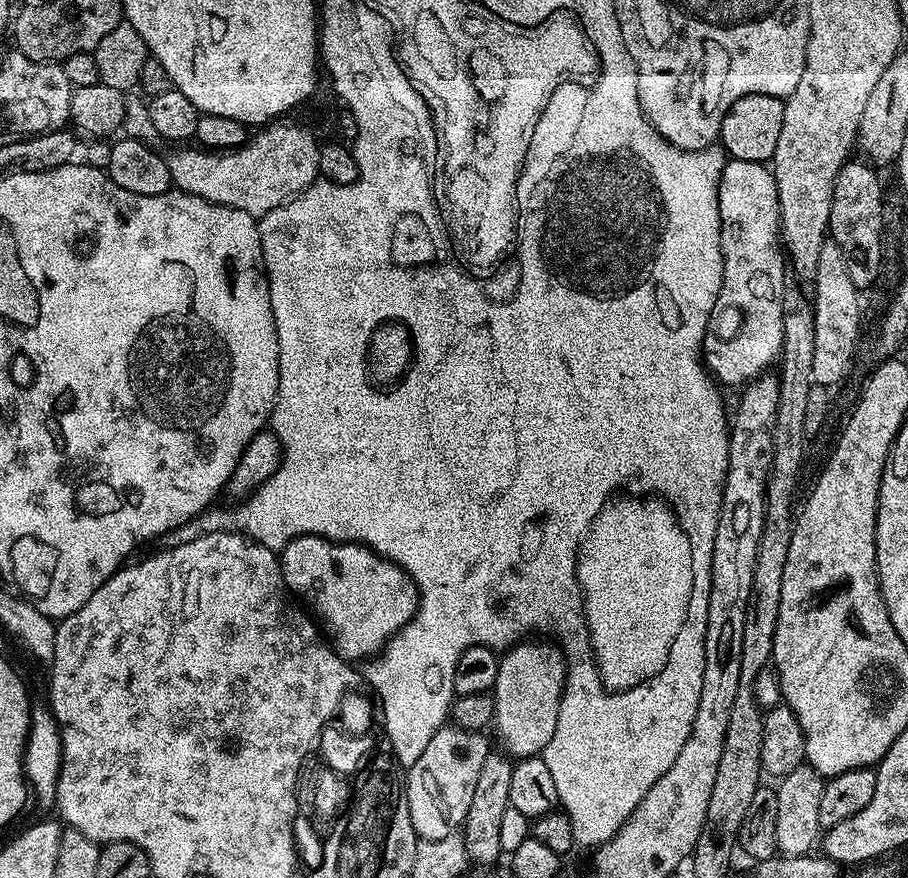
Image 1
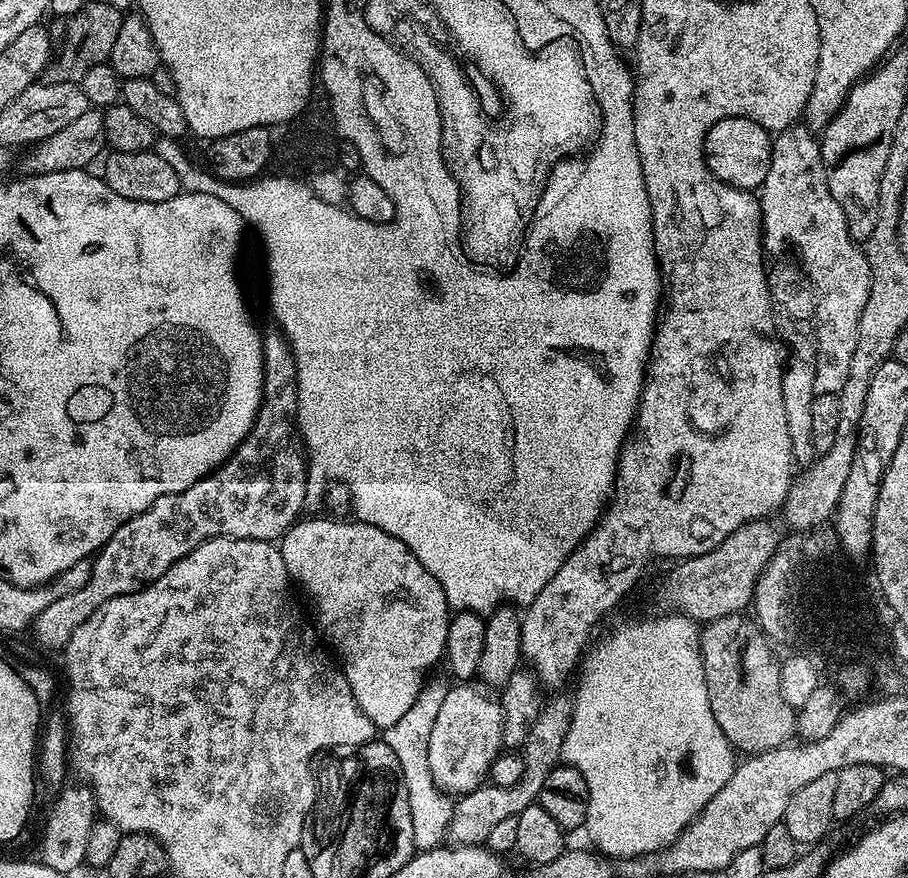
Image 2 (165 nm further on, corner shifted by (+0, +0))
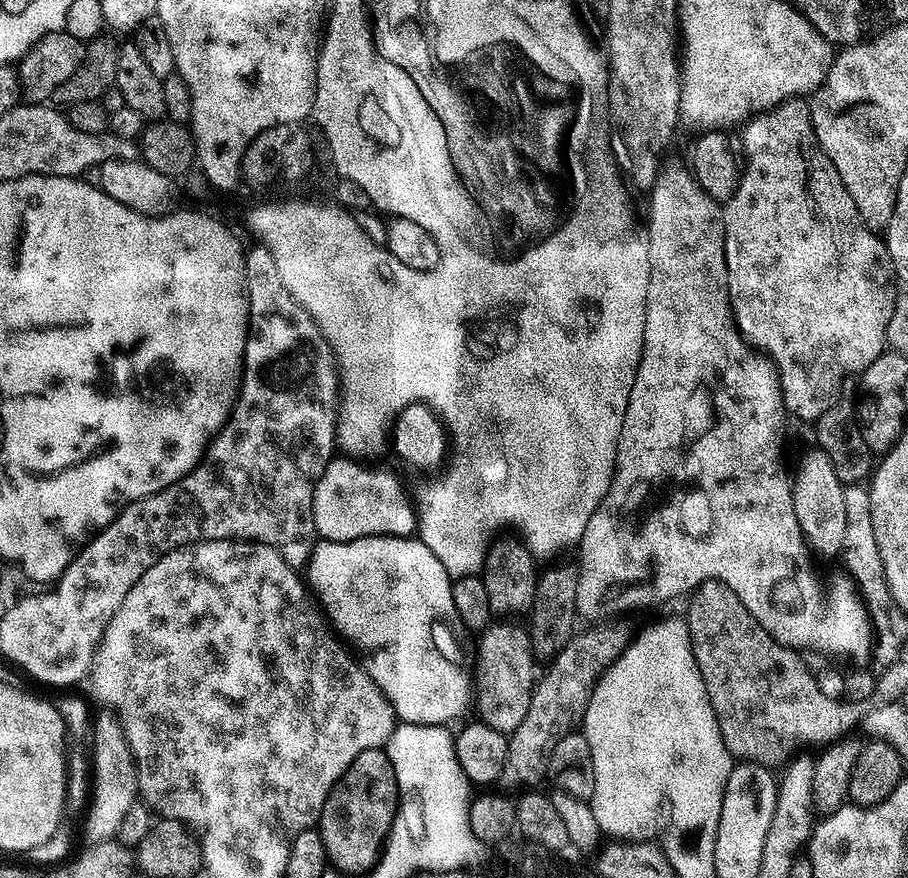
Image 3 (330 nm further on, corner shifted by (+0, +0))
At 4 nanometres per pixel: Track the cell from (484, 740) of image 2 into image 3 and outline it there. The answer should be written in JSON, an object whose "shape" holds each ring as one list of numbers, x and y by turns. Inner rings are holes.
{"shape":[[493,622,479,633,480,645,476,648,476,672,474,668,474,712,478,715,479,723,488,724,494,730,510,734,518,730,522,718,526,718,526,710,530,710,530,698,534,687,532,676,532,643,528,641,528,633,523,627,514,628,510,622]]}

